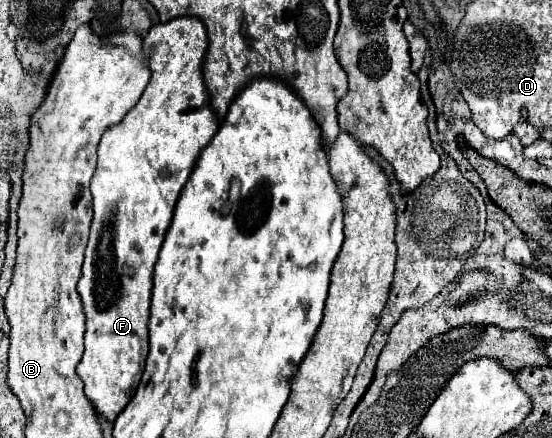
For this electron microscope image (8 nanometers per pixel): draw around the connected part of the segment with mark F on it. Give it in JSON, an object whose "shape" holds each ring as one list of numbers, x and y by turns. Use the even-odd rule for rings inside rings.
{"shape":[[180,16,174,18,170,22,164,24,154,24,148,34,144,36,144,52,148,54,148,66,152,70,152,78,144,90,144,94,140,96,140,100,136,102,136,106,124,116,122,122,112,124,106,134,100,140,98,146,98,168,92,176,92,196,94,196,94,218,92,218,92,228,90,228,90,240,86,246,86,258,84,258,84,266,82,266,82,276,78,280,78,294,84,302,84,312,86,312,86,336,84,336,84,356,78,364,78,376,84,382,84,392,88,396,88,400,92,400,94,408,98,410,98,414,106,416,110,422,116,420,116,416,124,410,124,406,130,402,130,398,134,396,134,390,140,384,142,372,144,372,144,362,148,356,148,314,150,314,150,296,152,296,152,272,154,272,154,264,158,260,158,252,160,246,164,242,164,234,172,222,172,212,176,206,176,200,180,196,180,190,184,188,196,158,200,154,200,150,210,142,210,138,218,132,218,116,212,110,212,102,210,102,210,94,204,86,204,76,202,76,202,64,204,64,204,56,208,50,208,36,206,36,206,28,204,24,194,18,194,16]]}

